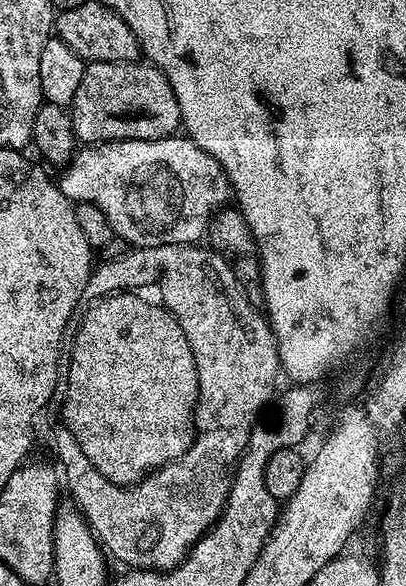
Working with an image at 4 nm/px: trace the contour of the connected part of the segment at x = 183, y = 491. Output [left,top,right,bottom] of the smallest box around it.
[40,244,280,570]

